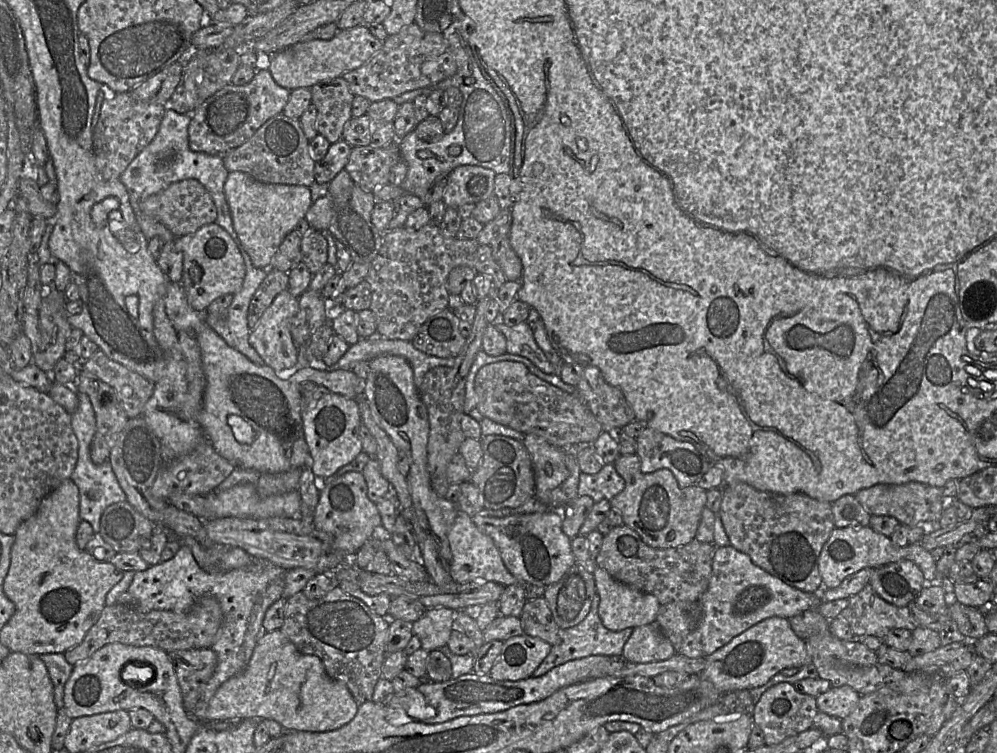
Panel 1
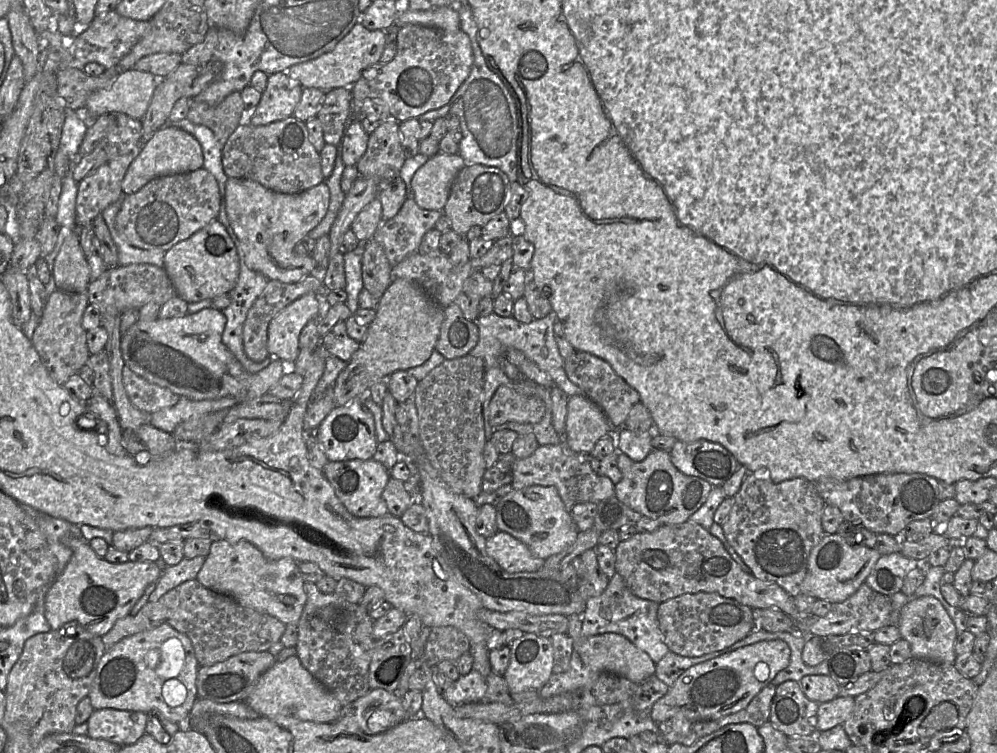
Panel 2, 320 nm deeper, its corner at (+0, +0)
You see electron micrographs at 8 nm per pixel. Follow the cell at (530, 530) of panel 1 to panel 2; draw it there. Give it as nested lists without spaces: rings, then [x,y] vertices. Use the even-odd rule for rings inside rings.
[[[532,485],[522,490],[513,489],[500,499],[495,509],[498,530],[522,541],[534,556],[544,560],[572,545],[579,534],[572,514],[565,509],[555,486]]]

